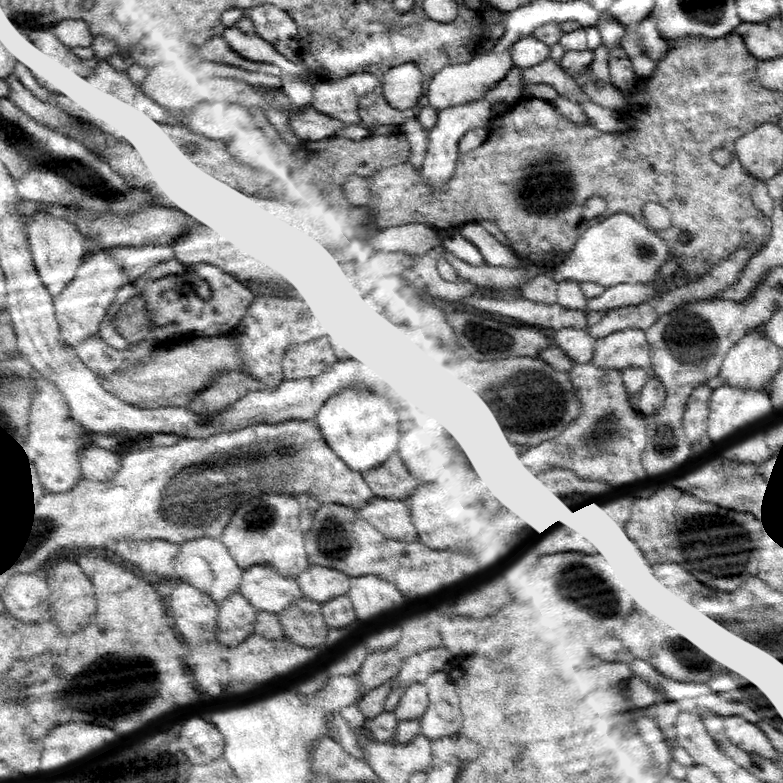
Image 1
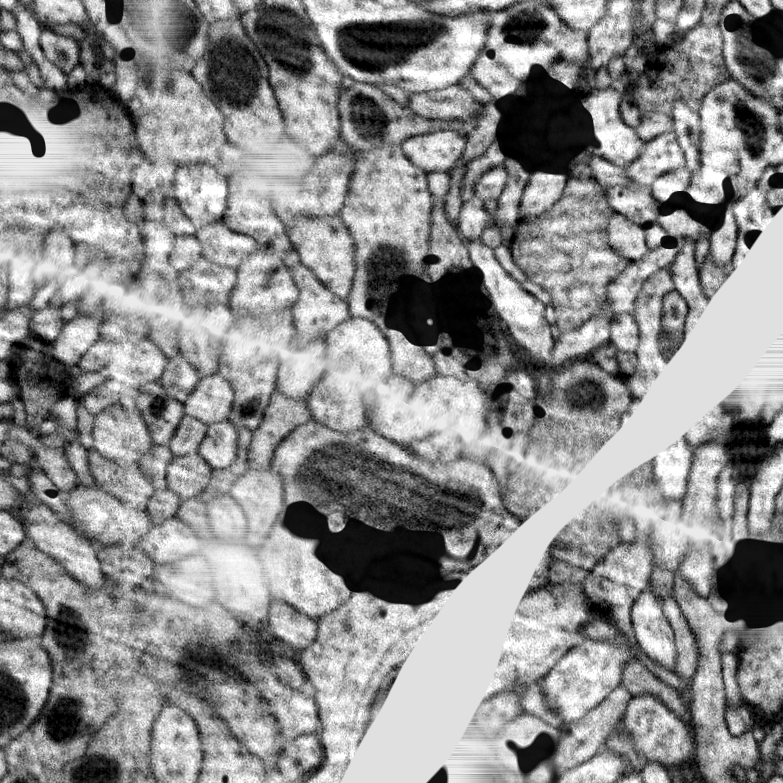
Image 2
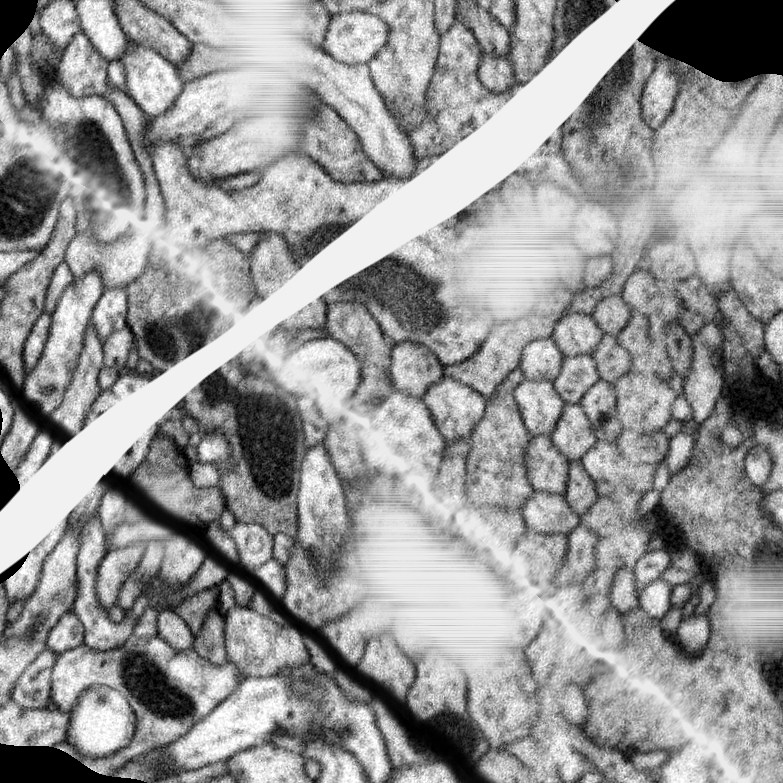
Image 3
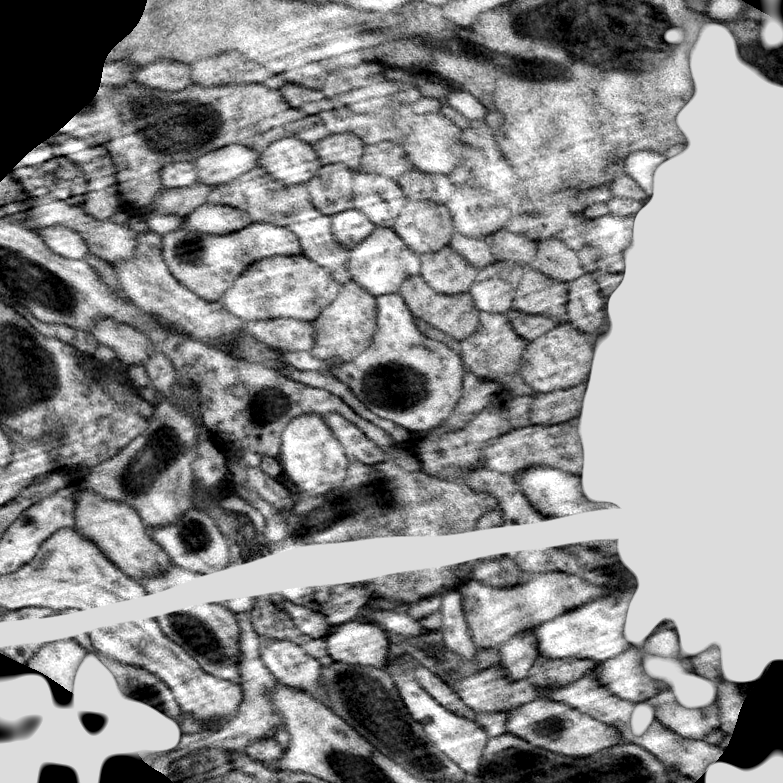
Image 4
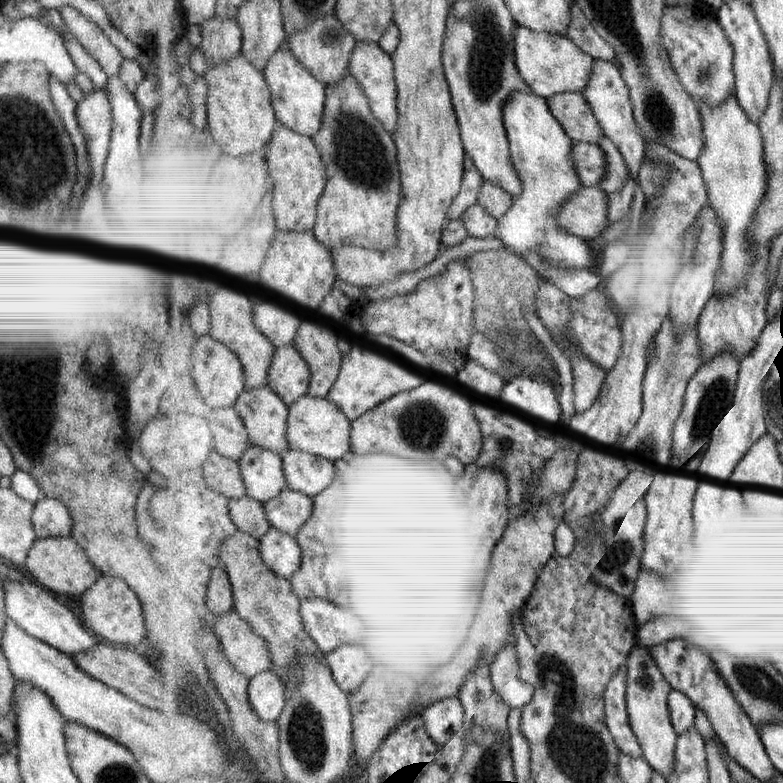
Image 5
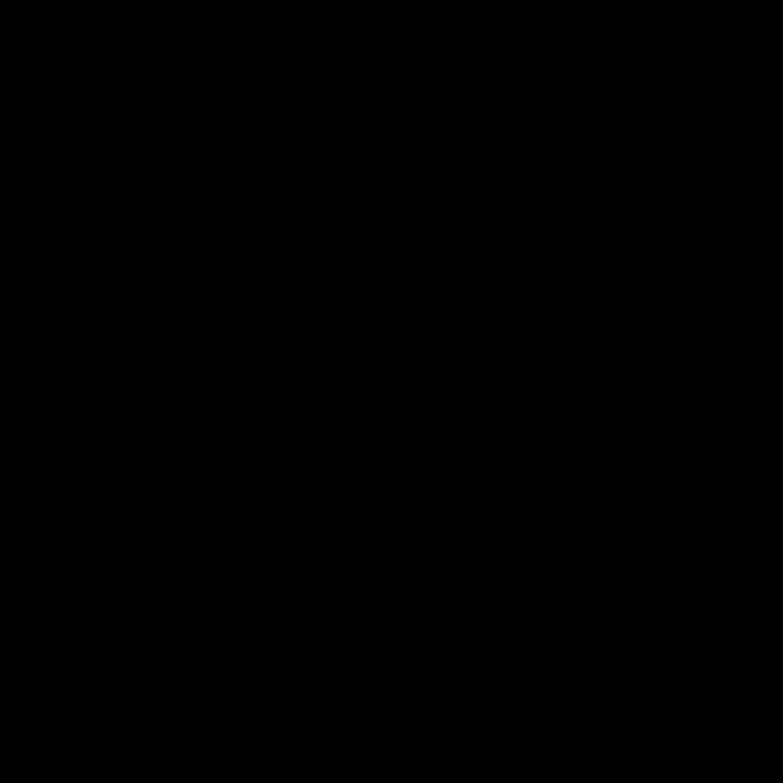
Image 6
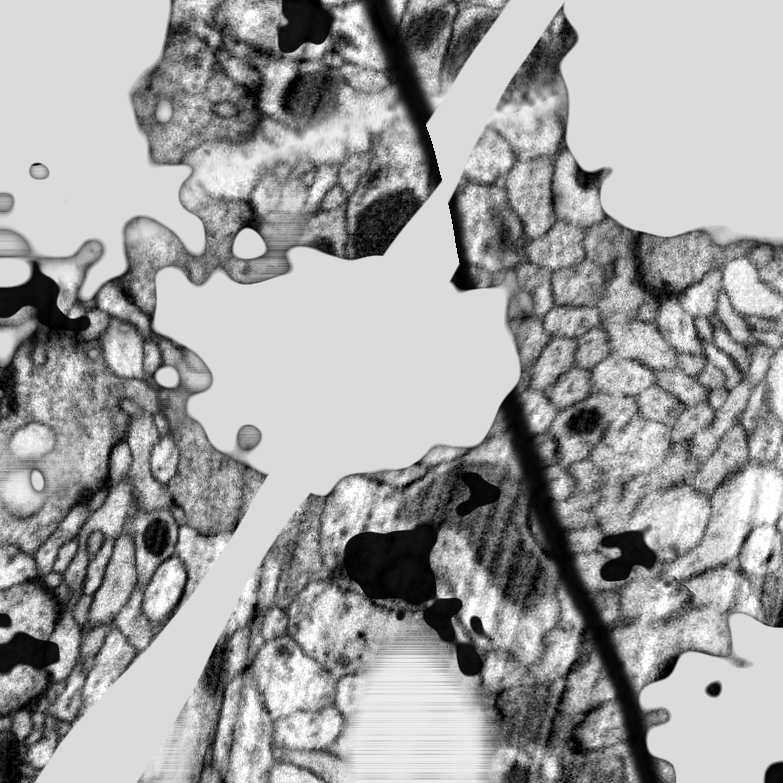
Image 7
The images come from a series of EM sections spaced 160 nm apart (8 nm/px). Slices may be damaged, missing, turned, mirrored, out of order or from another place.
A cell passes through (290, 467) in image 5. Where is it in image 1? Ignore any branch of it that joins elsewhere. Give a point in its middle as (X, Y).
(319, 583)

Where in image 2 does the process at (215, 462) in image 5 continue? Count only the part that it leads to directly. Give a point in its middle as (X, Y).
(153, 465)

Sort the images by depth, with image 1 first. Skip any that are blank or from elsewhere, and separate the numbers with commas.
1, 7, 2, 3, 4, 5

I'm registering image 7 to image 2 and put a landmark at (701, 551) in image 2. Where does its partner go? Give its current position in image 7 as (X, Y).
(110, 542)

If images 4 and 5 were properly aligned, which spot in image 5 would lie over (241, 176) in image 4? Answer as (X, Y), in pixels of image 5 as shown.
(312, 585)

